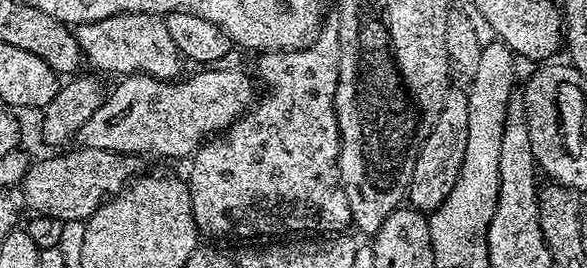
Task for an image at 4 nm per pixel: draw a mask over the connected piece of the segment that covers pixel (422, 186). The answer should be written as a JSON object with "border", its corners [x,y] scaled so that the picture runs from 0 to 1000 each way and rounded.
{"border":[[[767,325],[755,369],[755,399],[748,414],[748,444],[734,474],[734,504],[721,534],[714,578],[707,593],[707,623],[700,653],[700,683],[693,750],[702,776],[719,799],[736,799],[768,728],[768,698],[782,668],[782,638],[789,623],[789,578],[796,563],[796,444],[799,440],[799,354],[790,328]]]}

